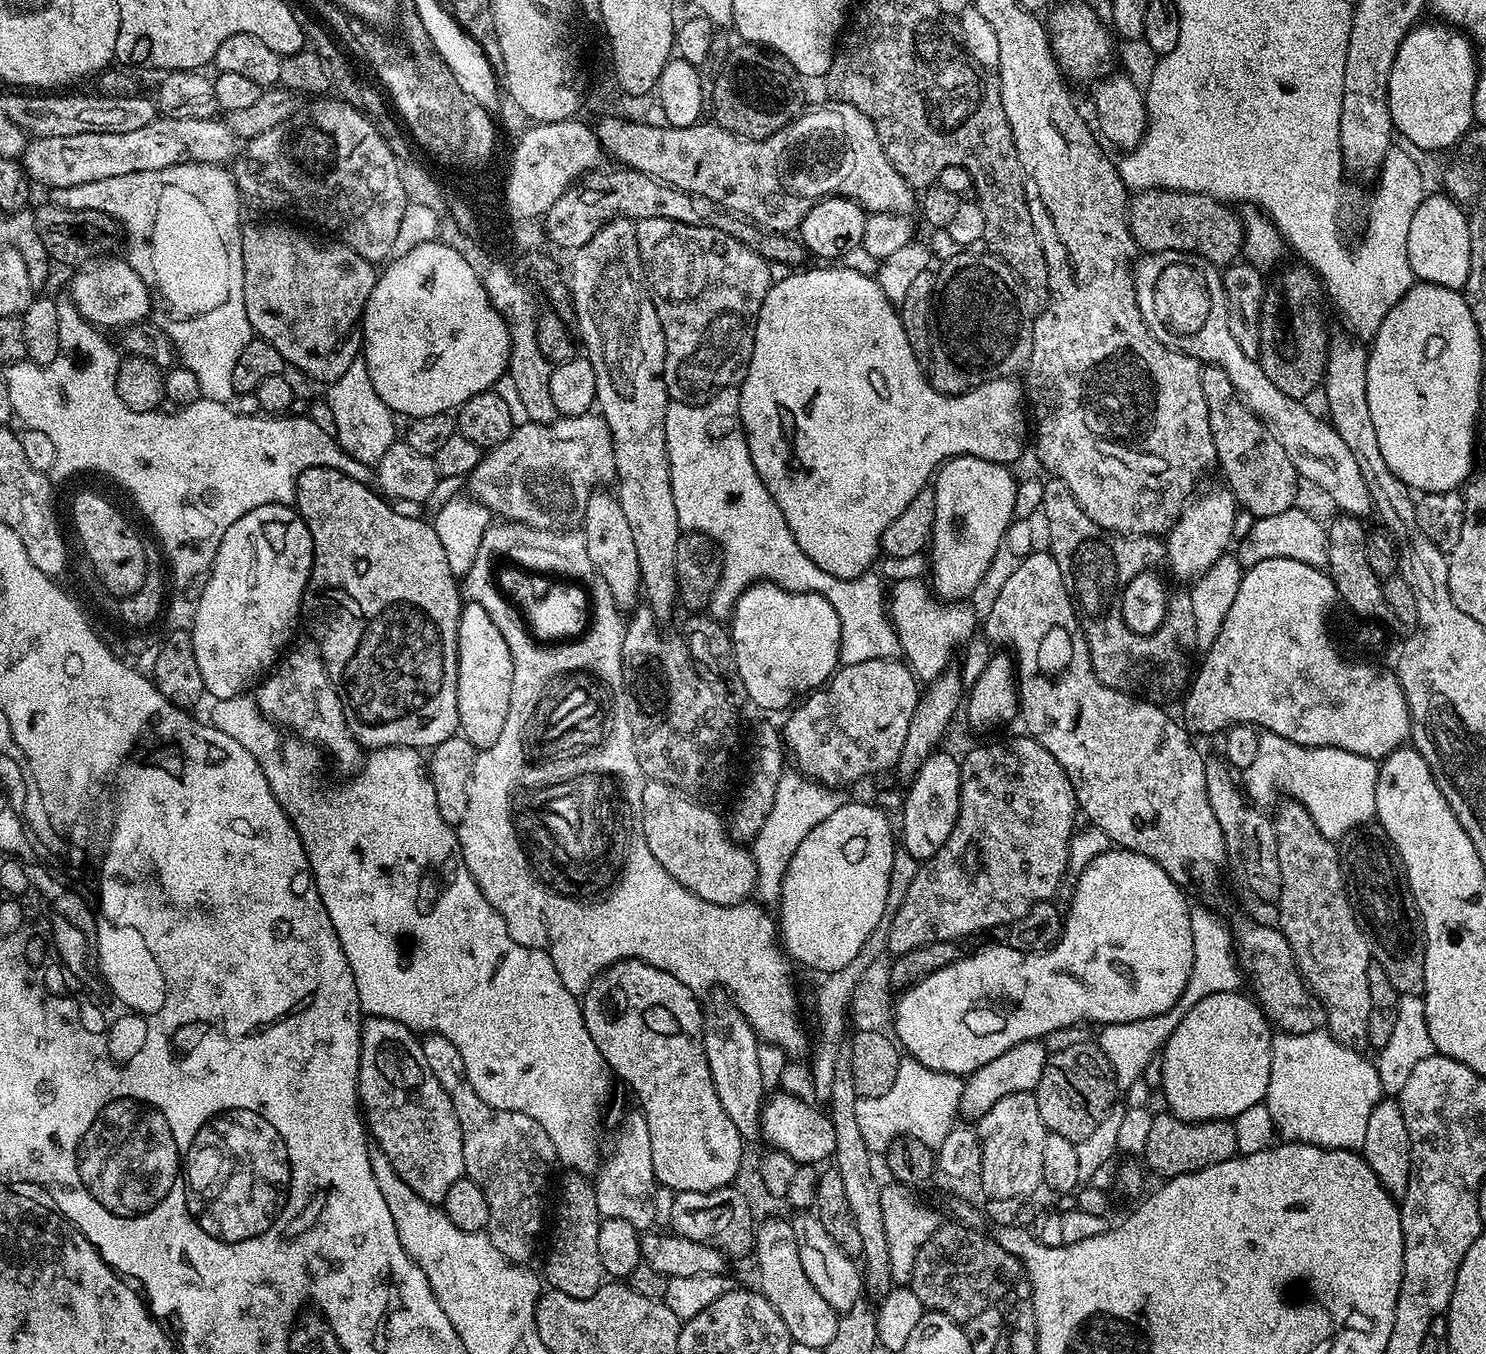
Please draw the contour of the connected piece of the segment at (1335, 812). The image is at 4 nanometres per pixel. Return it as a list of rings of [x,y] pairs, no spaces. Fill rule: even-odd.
[[[1260,732],[1258,742],[1258,755],[1254,762],[1242,772],[1242,788],[1247,799],[1252,800],[1253,805],[1268,806],[1277,803],[1276,795],[1279,792],[1288,791],[1287,795],[1300,804],[1314,818],[1318,830],[1327,840],[1339,842],[1352,829],[1367,824],[1376,814],[1376,787],[1378,786],[1378,774],[1380,769],[1377,761],[1366,758],[1362,754],[1350,754],[1350,750],[1341,748],[1311,748],[1290,742],[1273,732]]]

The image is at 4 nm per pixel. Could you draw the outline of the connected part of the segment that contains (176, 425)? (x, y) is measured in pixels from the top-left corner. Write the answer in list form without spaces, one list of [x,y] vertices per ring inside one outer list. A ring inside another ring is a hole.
[[[62,298],[56,300],[56,309],[58,310],[58,338],[60,339],[60,355],[54,358],[54,362],[49,364],[33,364],[31,360],[19,360],[16,364],[9,364],[3,369],[2,379],[6,382],[8,393],[10,394],[10,406],[14,413],[15,419],[21,420],[24,428],[33,428],[34,430],[42,430],[42,434],[50,437],[50,442],[54,442],[54,454],[56,455],[55,475],[72,476],[75,472],[101,472],[104,476],[109,476],[112,480],[117,480],[126,491],[132,495],[134,503],[140,507],[140,512],[146,519],[152,523],[152,528],[156,531],[156,536],[160,539],[160,546],[166,560],[172,565],[172,576],[180,583],[180,586],[187,585],[190,578],[194,578],[194,574],[199,572],[208,572],[212,566],[212,559],[216,556],[218,550],[218,542],[222,542],[222,534],[226,534],[226,530],[230,530],[230,526],[234,526],[234,522],[238,522],[238,518],[242,518],[242,514],[250,514],[250,510],[258,510],[258,506],[266,506],[267,504],[286,504],[291,505],[296,498],[296,480],[308,468],[314,466],[326,466],[338,470],[342,474],[346,474],[350,478],[354,478],[358,482],[368,484],[373,479],[374,472],[371,467],[362,462],[358,462],[354,458],[350,458],[350,454],[346,454],[340,449],[340,443],[337,442],[335,436],[326,434],[321,427],[316,426],[307,415],[292,416],[293,414],[255,414],[256,416],[243,416],[240,412],[235,412],[232,406],[228,404],[219,404],[213,400],[201,399],[194,402],[190,406],[179,410],[168,410],[172,412],[164,412],[165,410],[157,410],[154,412],[135,412],[126,406],[126,402],[122,402],[122,398],[118,398],[116,393],[116,371],[120,365],[121,357],[116,356],[116,352],[112,349],[112,344],[107,340],[105,333],[97,328],[94,324],[89,324],[86,318],[82,318],[82,314],[78,314],[76,305],[71,299]],[[184,522],[186,528],[190,530],[200,530],[200,528],[212,528],[212,540],[188,540],[184,544],[190,544],[190,552],[186,558],[180,558],[172,546],[172,536],[182,536],[184,534]]]

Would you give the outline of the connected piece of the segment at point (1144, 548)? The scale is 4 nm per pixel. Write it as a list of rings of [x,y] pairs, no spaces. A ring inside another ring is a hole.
[[[1048,478],[1043,481],[1043,487],[1039,507],[1050,522],[1052,556],[1060,556],[1060,540],[1064,540],[1064,544],[1076,544],[1076,552],[1068,552],[1068,564],[1076,564],[1076,560],[1084,556],[1084,560],[1080,560],[1080,564],[1084,564],[1084,576],[1076,576],[1076,572],[1072,572],[1072,580],[1076,580],[1072,588],[1076,588],[1076,592],[1071,597],[1076,608],[1084,608],[1084,612],[1092,616],[1092,620],[1080,620],[1080,627],[1084,629],[1094,674],[1106,686],[1120,692],[1139,694],[1153,702],[1164,702],[1167,696],[1179,697],[1189,687],[1194,675],[1192,652],[1197,651],[1191,595],[1187,591],[1173,591],[1168,613],[1164,615],[1159,630],[1149,636],[1136,636],[1129,628],[1120,628],[1120,624],[1116,624],[1116,616],[1104,616],[1104,612],[1108,612],[1108,596],[1100,596],[1100,588],[1092,588],[1092,592],[1088,592],[1088,584],[1112,584],[1112,556],[1116,556],[1116,572],[1120,572],[1120,556],[1128,556],[1128,560],[1124,560],[1124,576],[1128,576],[1128,572],[1137,576],[1145,570],[1155,569],[1155,564],[1165,559],[1165,541],[1155,536],[1122,536],[1103,531],[1080,509],[1066,482]],[[1072,556],[1076,556],[1076,560],[1072,560]],[[1096,564],[1100,564],[1100,568],[1096,568]]]

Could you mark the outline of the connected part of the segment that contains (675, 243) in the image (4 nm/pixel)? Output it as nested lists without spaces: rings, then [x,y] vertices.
[[[666,218],[638,220],[635,226],[640,263],[664,331],[664,381],[669,401],[699,404],[723,388],[739,385],[748,372],[754,350],[760,307],[774,283],[769,261],[720,228],[683,224]]]

